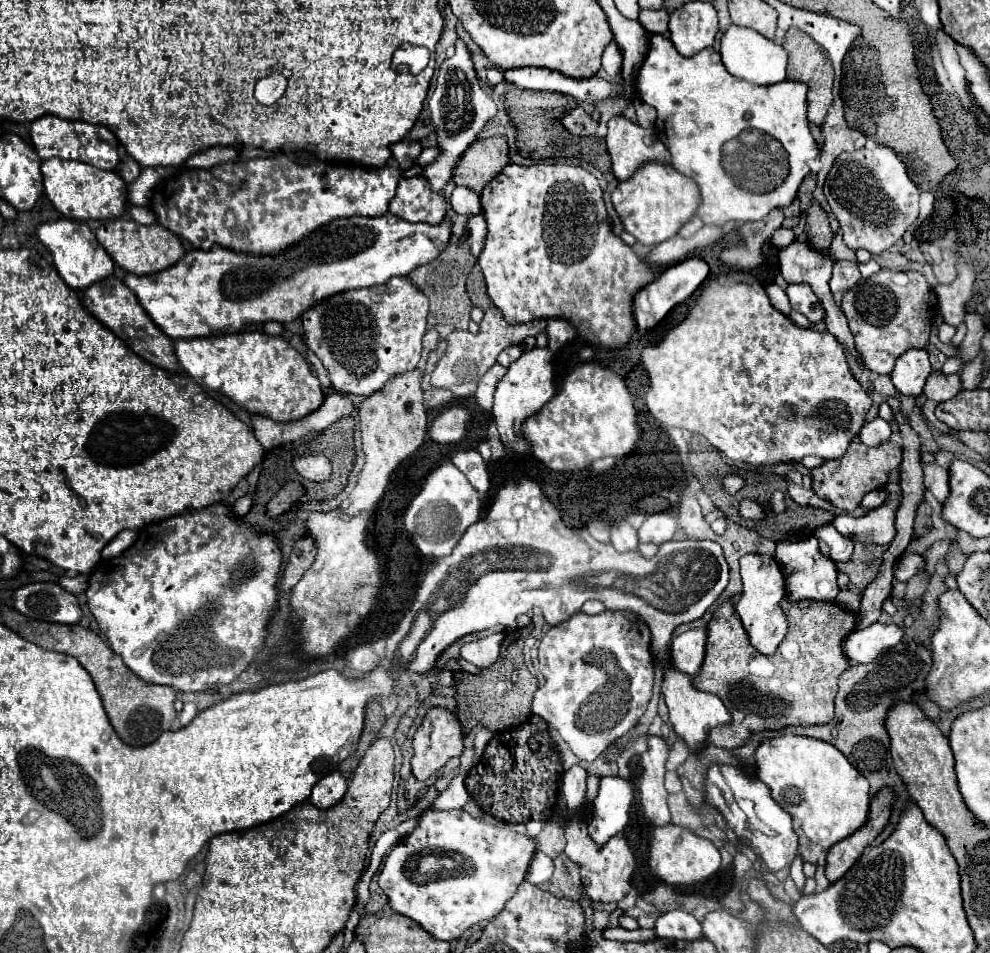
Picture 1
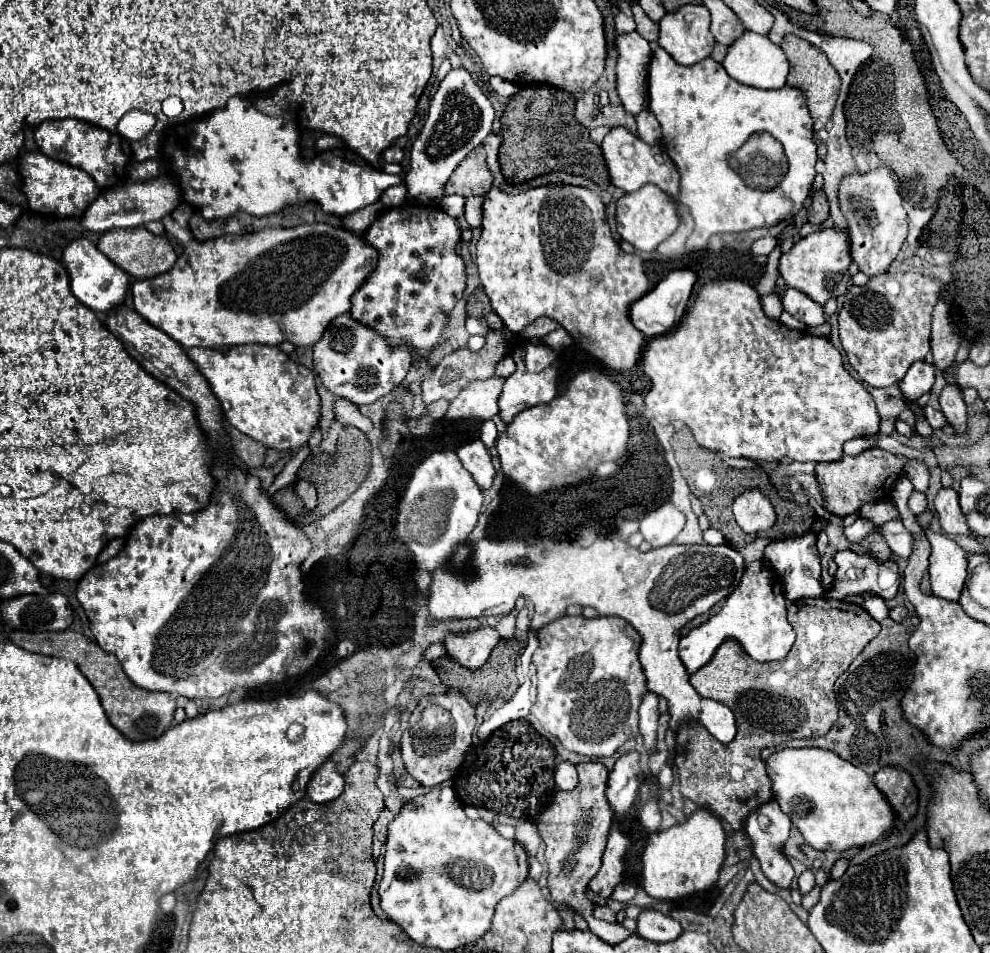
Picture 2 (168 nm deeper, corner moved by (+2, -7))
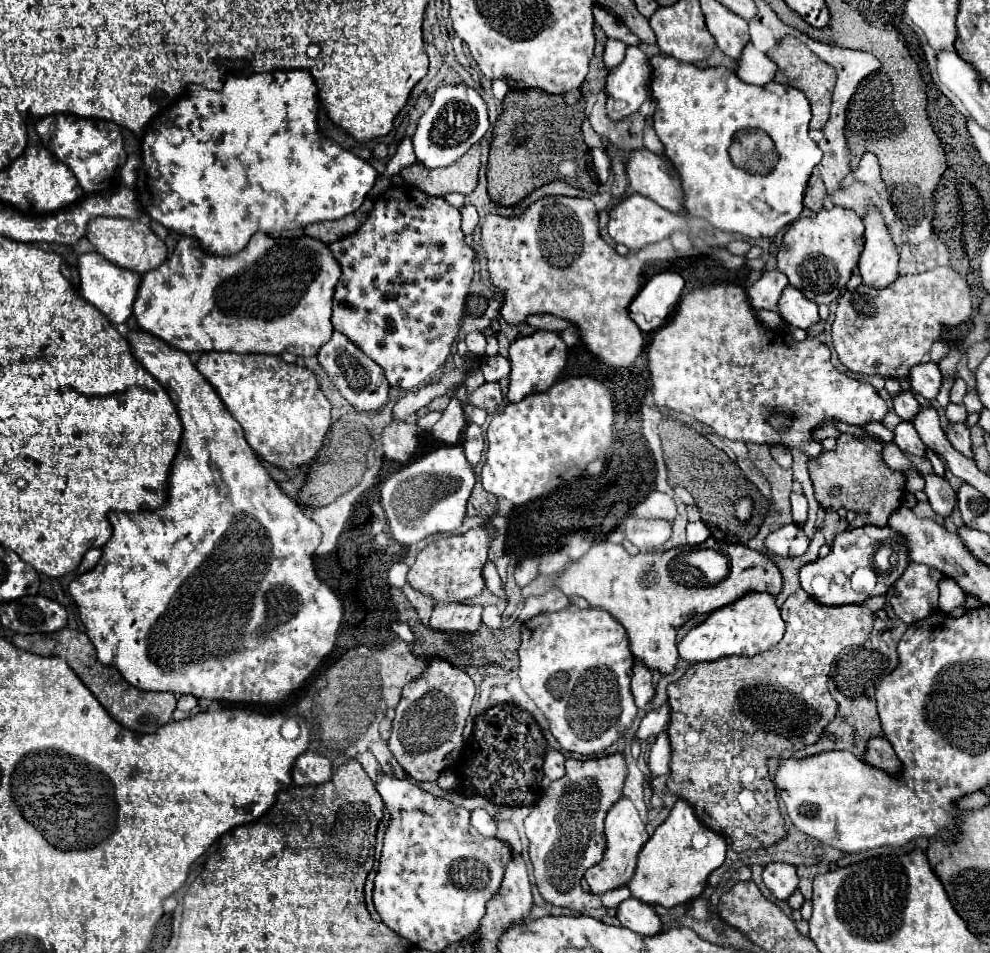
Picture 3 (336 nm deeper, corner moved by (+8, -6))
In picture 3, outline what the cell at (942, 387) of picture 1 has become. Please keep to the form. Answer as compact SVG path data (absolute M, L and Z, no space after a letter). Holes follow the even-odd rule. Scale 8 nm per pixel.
M953 423L947 429L947 439L951 441L951 445L961 451L967 457L973 457L971 453L971 439L969 439L969 427L965 423Z

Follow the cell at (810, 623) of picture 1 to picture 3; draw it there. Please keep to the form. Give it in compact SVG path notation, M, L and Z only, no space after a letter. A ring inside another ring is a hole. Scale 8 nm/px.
M799 589L795 595L787 597L787 601L783 603L781 607L781 617L783 621L787 623L787 631L785 631L785 637L769 651L757 655L757 657L723 657L721 661L709 661L709 663L695 663L691 665L685 675L671 683L667 687L667 695L669 695L669 707L671 707L671 721L669 721L669 741L671 741L671 773L669 773L669 779L667 779L667 787L671 789L671 793L675 793L679 799L685 799L693 809L695 809L695 815L697 819L713 829L715 833L723 835L723 837L729 837L731 843L733 843L733 851L735 853L741 853L745 849L759 849L759 847L769 847L773 845L777 839L781 839L787 831L785 831L785 825L783 825L783 819L781 819L781 813L779 813L779 803L777 803L777 795L775 795L775 785L769 777L769 771L767 771L767 759L773 757L773 755L779 755L783 749L801 749L805 745L813 745L819 741L823 729L827 727L827 723L833 721L835 717L835 711L837 711L837 703L833 701L833 697L829 695L829 689L827 689L827 675L829 675L829 667L833 663L833 659L839 655L839 651L843 651L845 647L861 647L867 637L871 635L873 631L873 621L875 621L875 613L879 609L883 609L883 605L887 603L885 595L879 595L879 597L871 597L867 599L865 603L861 605L839 605L839 607L827 607L827 605L819 605L817 601L813 601L811 597L807 597L807 593L803 589Z

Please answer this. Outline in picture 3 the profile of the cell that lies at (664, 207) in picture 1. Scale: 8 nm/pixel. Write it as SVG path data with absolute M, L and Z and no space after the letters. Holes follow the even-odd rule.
M631 193L625 199L621 199L619 205L615 205L609 213L609 235L615 243L623 243L629 251L639 251L649 243L657 243L665 237L669 237L675 231L683 231L685 221L683 217L659 207L653 199L643 197L639 193Z

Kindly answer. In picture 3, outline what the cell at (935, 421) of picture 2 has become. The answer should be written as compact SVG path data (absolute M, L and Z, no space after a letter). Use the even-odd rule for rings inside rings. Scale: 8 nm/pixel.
M903 391L899 397L893 399L895 403L895 413L903 419L903 421L913 421L913 417L917 415L917 409L921 409L921 403L915 399L915 395L911 391Z

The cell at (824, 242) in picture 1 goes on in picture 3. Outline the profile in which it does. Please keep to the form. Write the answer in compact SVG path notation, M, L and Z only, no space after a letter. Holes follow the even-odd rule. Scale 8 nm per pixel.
M811 175L807 191L805 191L805 199L803 199L805 209L809 209L813 213L819 213L819 209L823 209L823 205L825 205L825 197L827 197L827 191L825 191L825 185L823 185L821 177Z

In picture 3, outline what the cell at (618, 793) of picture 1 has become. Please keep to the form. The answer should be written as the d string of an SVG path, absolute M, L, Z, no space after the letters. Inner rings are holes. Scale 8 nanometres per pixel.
M665 703L659 709L653 709L653 711L649 711L643 717L643 721L641 721L639 729L637 729L637 739L639 741L645 741L651 735L657 735L661 731L667 731L667 725L669 725L669 705Z

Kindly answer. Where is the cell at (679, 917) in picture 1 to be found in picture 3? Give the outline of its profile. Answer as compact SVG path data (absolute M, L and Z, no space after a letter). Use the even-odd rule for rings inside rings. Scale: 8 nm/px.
M629 897L617 907L617 919L623 927L629 927L643 937L653 937L663 931L663 923L655 909L643 901L637 901L635 897Z

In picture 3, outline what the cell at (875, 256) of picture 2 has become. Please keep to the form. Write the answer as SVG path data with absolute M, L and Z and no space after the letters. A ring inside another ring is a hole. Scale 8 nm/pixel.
M871 205L867 207L863 225L865 225L865 247L859 259L859 273L865 285L881 289L897 279L897 261L899 261L897 247L891 239L885 217L877 207Z

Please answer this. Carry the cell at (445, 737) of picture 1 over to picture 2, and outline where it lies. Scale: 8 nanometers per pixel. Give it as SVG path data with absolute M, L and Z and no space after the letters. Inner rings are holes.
M459 692L427 694L411 712L409 726L401 736L401 756L407 772L421 786L439 786L463 766L471 748L471 734L475 728L475 708Z

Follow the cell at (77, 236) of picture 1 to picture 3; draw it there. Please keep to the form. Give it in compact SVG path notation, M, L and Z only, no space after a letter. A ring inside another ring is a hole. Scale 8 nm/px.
M85 253L85 255L81 255L79 261L77 261L77 271L79 271L79 279L81 279L81 283L79 283L79 295L87 303L91 303L93 307L97 307L111 323L115 323L115 325L125 323L127 317L131 315L141 275L113 265L111 261L107 261L99 253Z

